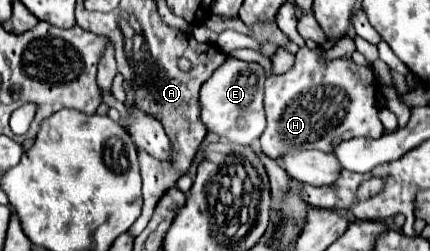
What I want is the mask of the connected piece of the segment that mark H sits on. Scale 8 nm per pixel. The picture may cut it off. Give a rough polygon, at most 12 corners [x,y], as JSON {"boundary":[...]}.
{"boundary":[[302,46],[268,76],[262,152],[380,138],[376,82]]}

